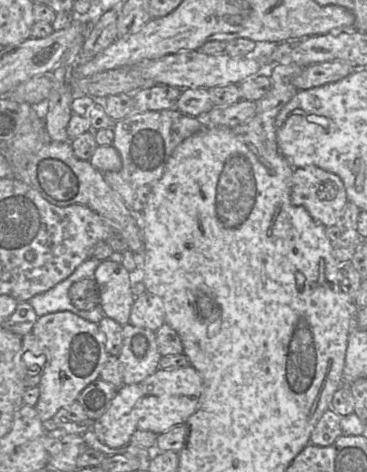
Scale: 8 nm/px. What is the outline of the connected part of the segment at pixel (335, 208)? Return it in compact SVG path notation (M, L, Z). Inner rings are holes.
M317 166L296 168L290 187L291 203L302 206L325 227L337 225L348 202L340 177Z

